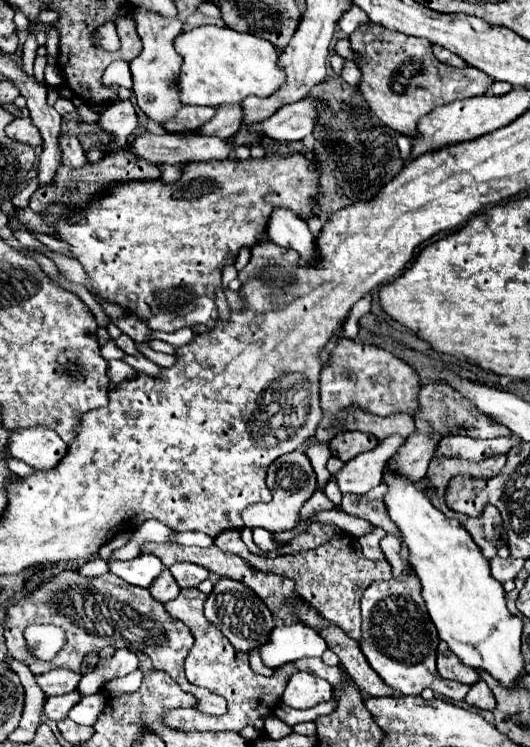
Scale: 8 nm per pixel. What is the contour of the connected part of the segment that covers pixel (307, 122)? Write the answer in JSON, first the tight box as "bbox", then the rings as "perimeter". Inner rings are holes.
{"bbox":[248,99,324,141],"perimeter":[[[300,99],[292,105],[284,105],[272,117],[248,125],[250,133],[260,133],[274,141],[300,141],[314,129],[314,119],[324,105],[316,99]]]}

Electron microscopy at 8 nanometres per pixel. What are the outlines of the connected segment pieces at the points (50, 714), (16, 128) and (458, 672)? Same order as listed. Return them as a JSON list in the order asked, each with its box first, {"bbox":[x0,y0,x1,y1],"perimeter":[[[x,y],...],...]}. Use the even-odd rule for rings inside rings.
[{"bbox":[44,691,82,721],"perimeter":[[[72,691],[66,695],[58,695],[58,697],[48,697],[46,705],[44,705],[44,715],[52,721],[60,721],[68,715],[68,711],[82,699],[80,693]]]},{"bbox":[6,119,42,147],"perimeter":[[[14,119],[6,127],[6,135],[10,139],[14,139],[18,143],[24,143],[24,145],[30,145],[30,147],[38,147],[42,143],[40,131],[32,123],[32,119]]]},{"bbox":[438,641,480,685],"perimeter":[[[440,641],[438,645],[438,673],[444,679],[454,679],[466,685],[472,685],[474,681],[480,679],[480,675],[474,669],[460,665],[460,659],[448,649],[448,645],[444,645],[444,641]]]}]

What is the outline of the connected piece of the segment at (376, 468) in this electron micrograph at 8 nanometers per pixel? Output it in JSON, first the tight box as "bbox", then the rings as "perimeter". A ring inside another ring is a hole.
{"bbox":[332,435,406,493],"perimeter":[[[390,435],[376,449],[370,449],[366,453],[360,453],[358,457],[344,463],[344,467],[332,475],[338,489],[346,493],[366,493],[368,489],[374,489],[382,483],[382,469],[386,461],[402,447],[406,439],[402,435]]]}

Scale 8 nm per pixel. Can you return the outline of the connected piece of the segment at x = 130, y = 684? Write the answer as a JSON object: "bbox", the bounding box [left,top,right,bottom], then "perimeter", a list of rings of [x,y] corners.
{"bbox":[106,669,144,697],"perimeter":[[[136,669],[136,671],[134,671],[132,675],[128,675],[128,677],[110,681],[110,683],[106,685],[106,691],[108,691],[108,695],[112,695],[112,697],[124,695],[124,693],[134,693],[134,691],[138,691],[138,687],[140,687],[140,683],[142,683],[142,677],[144,677],[142,669]]]}

